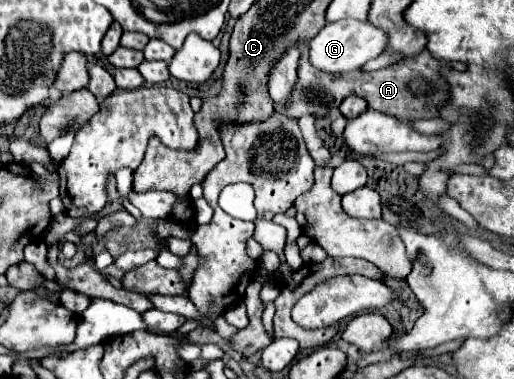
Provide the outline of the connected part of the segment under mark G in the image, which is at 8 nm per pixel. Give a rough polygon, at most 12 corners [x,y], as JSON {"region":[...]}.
{"region":[[325,24],[309,62],[325,74],[359,70],[383,52],[383,30]]}

